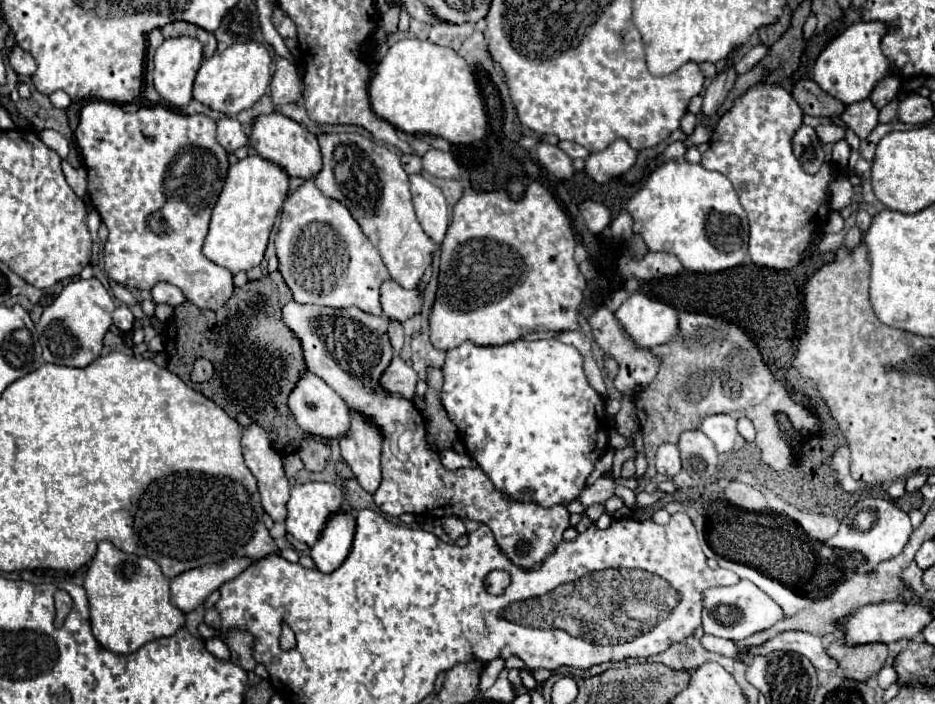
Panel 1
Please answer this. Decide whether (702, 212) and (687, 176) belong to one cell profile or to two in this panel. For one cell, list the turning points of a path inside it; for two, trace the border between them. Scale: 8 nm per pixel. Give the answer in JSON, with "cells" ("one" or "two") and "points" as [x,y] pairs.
{"cells":"one","points":[[698,196]]}

